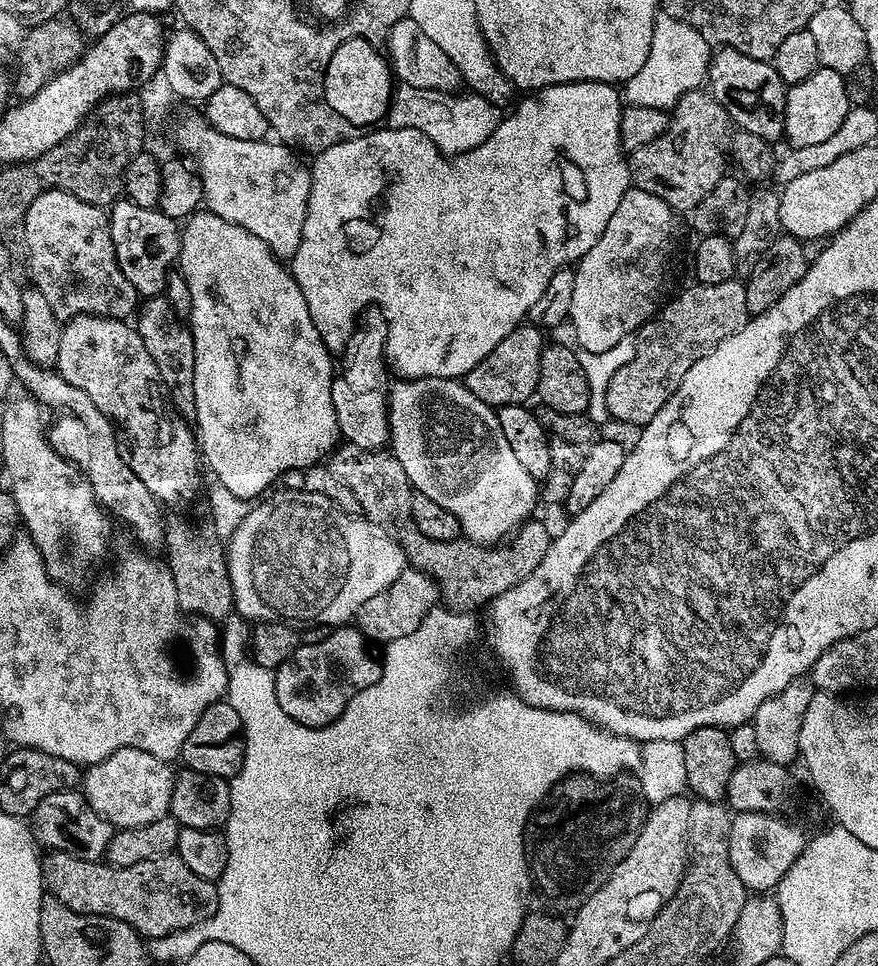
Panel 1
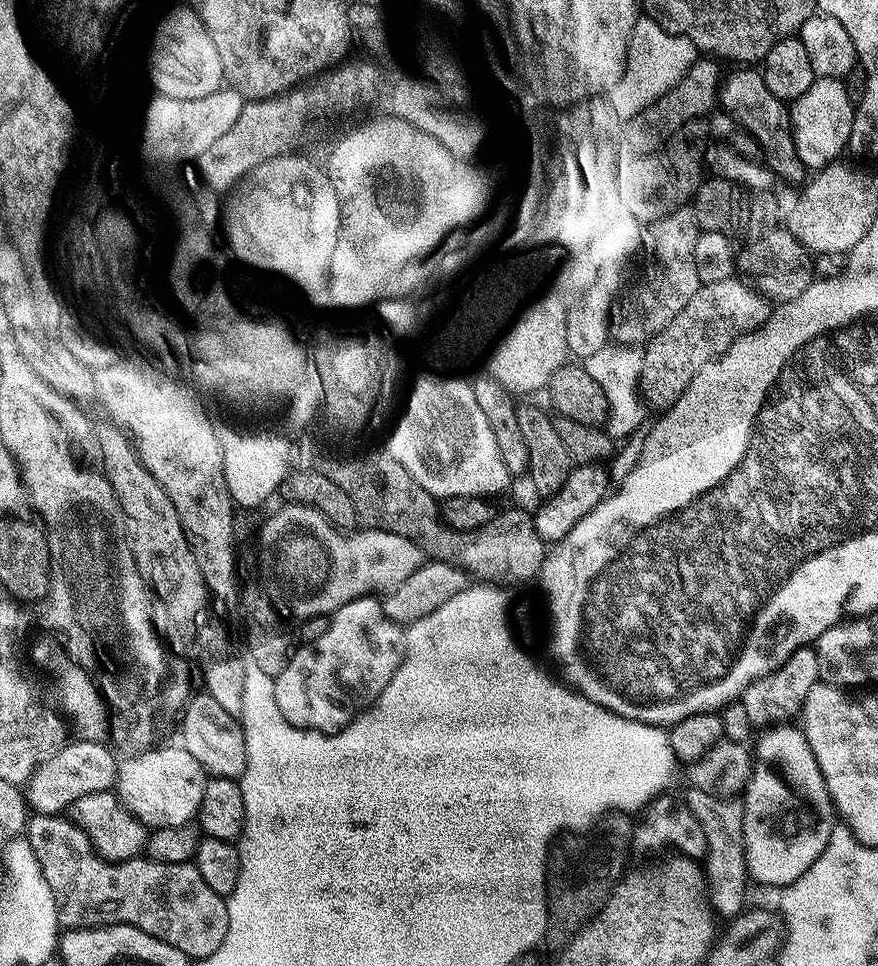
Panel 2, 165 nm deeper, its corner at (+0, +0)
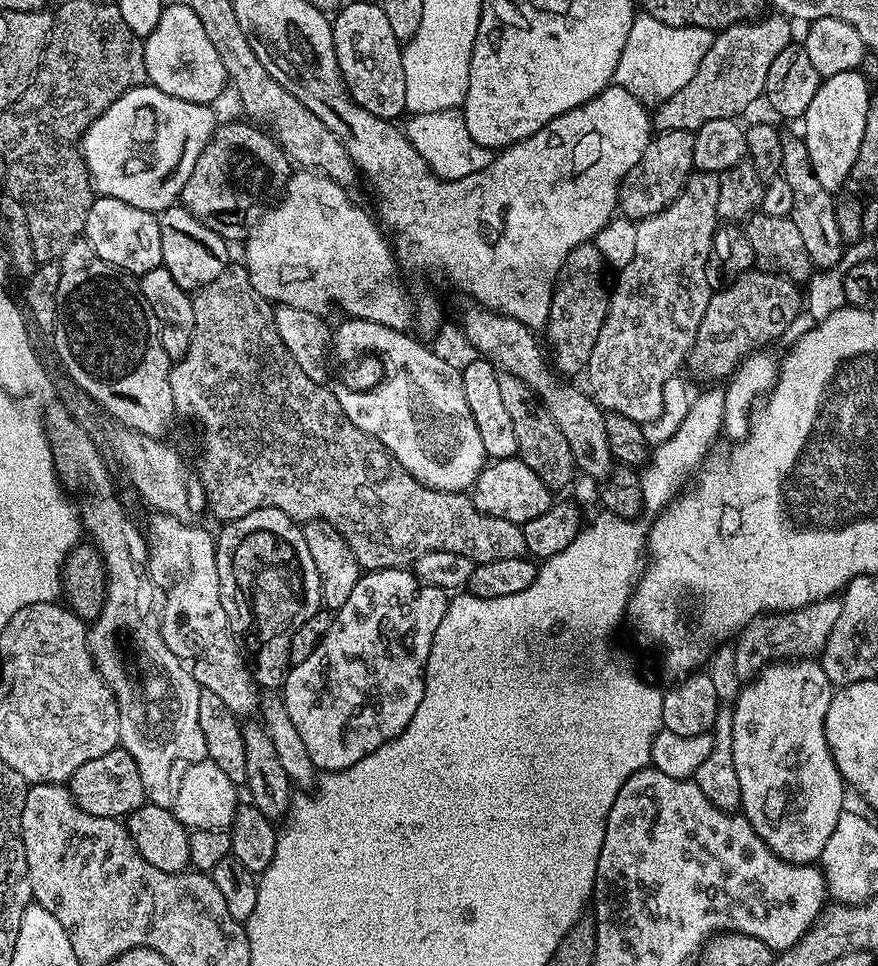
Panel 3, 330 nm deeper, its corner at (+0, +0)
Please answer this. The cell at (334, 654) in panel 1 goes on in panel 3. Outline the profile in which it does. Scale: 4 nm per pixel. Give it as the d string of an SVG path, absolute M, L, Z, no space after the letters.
M403 568L365 571L350 598L346 598L346 606L335 609L336 617L320 645L301 664L289 667L282 689L286 714L290 714L290 722L294 722L317 770L327 774L354 766L354 762L398 738L410 726L410 718L414 718L414 710L418 710L418 702L424 697L424 667L448 602L442 589L426 586Z

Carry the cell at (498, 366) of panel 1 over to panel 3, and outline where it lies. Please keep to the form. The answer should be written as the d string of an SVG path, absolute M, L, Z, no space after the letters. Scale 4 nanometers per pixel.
M589 242L570 250L566 262L560 268L560 275L556 277L556 289L552 291L550 314L544 332L548 334L548 340L558 354L554 366L561 375L576 374L579 371L581 373L587 367L590 354L593 352L594 342L598 338L598 331L601 330L604 315L608 309L608 296L606 295L606 284L604 288L599 274L596 273L599 268L602 268L601 256L595 245Z

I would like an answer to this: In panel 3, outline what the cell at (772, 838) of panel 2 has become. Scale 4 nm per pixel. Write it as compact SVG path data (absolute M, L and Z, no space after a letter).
M797 658L791 662L773 662L767 665L755 680L743 685L740 696L737 697L732 708L734 767L738 770L738 783L741 787L742 814L750 822L750 826L756 831L758 838L762 838L762 842L766 842L766 846L770 846L770 850L774 854L778 854L778 858L791 864L815 865L819 861L822 850L826 850L826 842L830 838L830 834L834 834L834 826L838 826L841 812L846 808L846 804L844 804L846 785L844 779L840 777L839 770L836 769L832 751L826 742L826 730L824 729L826 710L832 701L833 691L834 685L828 681L823 666L815 659Z

